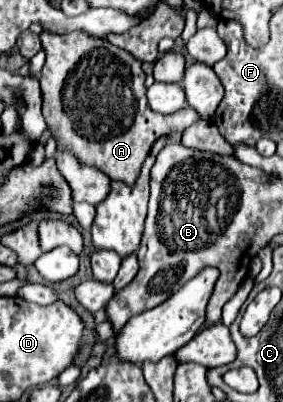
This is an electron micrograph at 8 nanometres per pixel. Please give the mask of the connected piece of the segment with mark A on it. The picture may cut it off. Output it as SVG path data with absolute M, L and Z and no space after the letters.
M43 31L43 51L47 53L43 85L43 117L53 133L59 151L73 153L83 165L103 171L111 181L133 185L145 157L161 135L185 131L199 121L193 107L183 107L177 115L155 113L147 103L145 73L125 49L111 45L103 37L93 37L85 31L55 35Z

